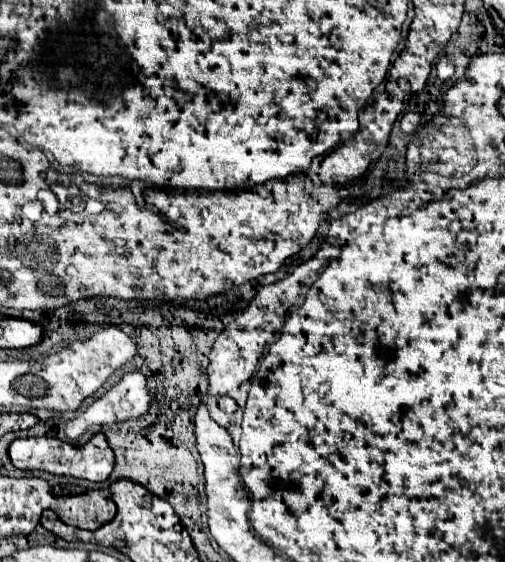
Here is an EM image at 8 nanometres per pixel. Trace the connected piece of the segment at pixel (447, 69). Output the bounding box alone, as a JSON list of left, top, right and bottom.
[436,57,454,81]

